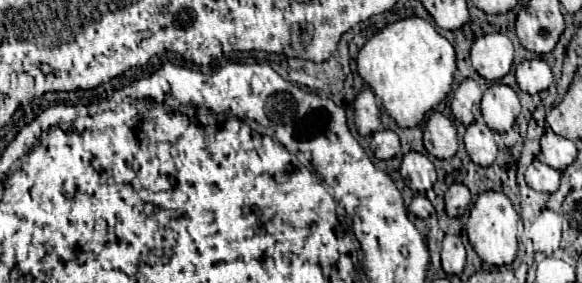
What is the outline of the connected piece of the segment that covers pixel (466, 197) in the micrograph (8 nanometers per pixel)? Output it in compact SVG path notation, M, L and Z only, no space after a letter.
M456 183L446 191L446 213L448 217L462 217L470 205L470 191L466 185Z

